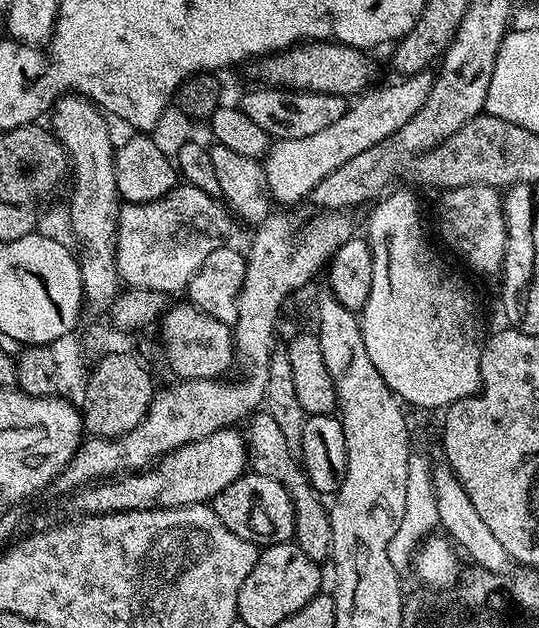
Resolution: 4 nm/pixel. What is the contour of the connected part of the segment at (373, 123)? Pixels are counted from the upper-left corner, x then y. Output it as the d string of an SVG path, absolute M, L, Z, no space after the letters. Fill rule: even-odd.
M425 71L416 73L413 77L403 78L399 82L401 85L388 85L385 89L369 88L367 92L357 96L351 102L346 115L342 115L342 119L338 119L338 123L330 123L330 127L325 127L322 131L318 131L314 135L306 135L306 139L276 141L262 161L264 184L269 198L280 207L288 207L284 205L292 205L295 201L302 200L303 197L305 200L311 194L312 189L318 187L318 183L322 183L322 179L326 179L326 175L330 175L330 171L338 171L338 167L342 167L342 163L350 163L350 159L354 159L354 155L362 155L362 151L370 151L370 147L382 143L382 139L386 139L390 135L394 135L394 131L398 131L398 127L406 127L406 123L410 123L410 119L414 119L414 115L418 115L422 103L426 103L426 95L430 95L432 78L433 74Z

